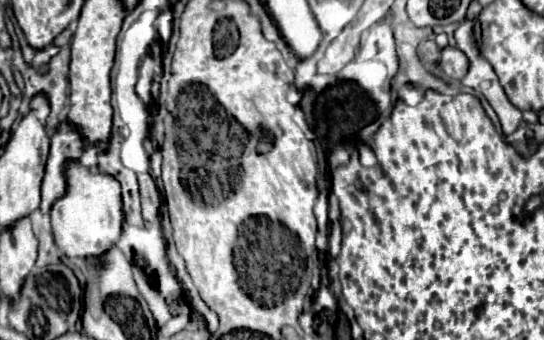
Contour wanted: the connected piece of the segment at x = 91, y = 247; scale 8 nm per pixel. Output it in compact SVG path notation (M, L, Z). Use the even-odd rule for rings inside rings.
M78 160L66 164L66 196L56 200L50 208L50 222L54 232L56 246L74 258L100 256L120 238L122 230L122 200L120 184L104 172L94 172L88 166L82 166Z

